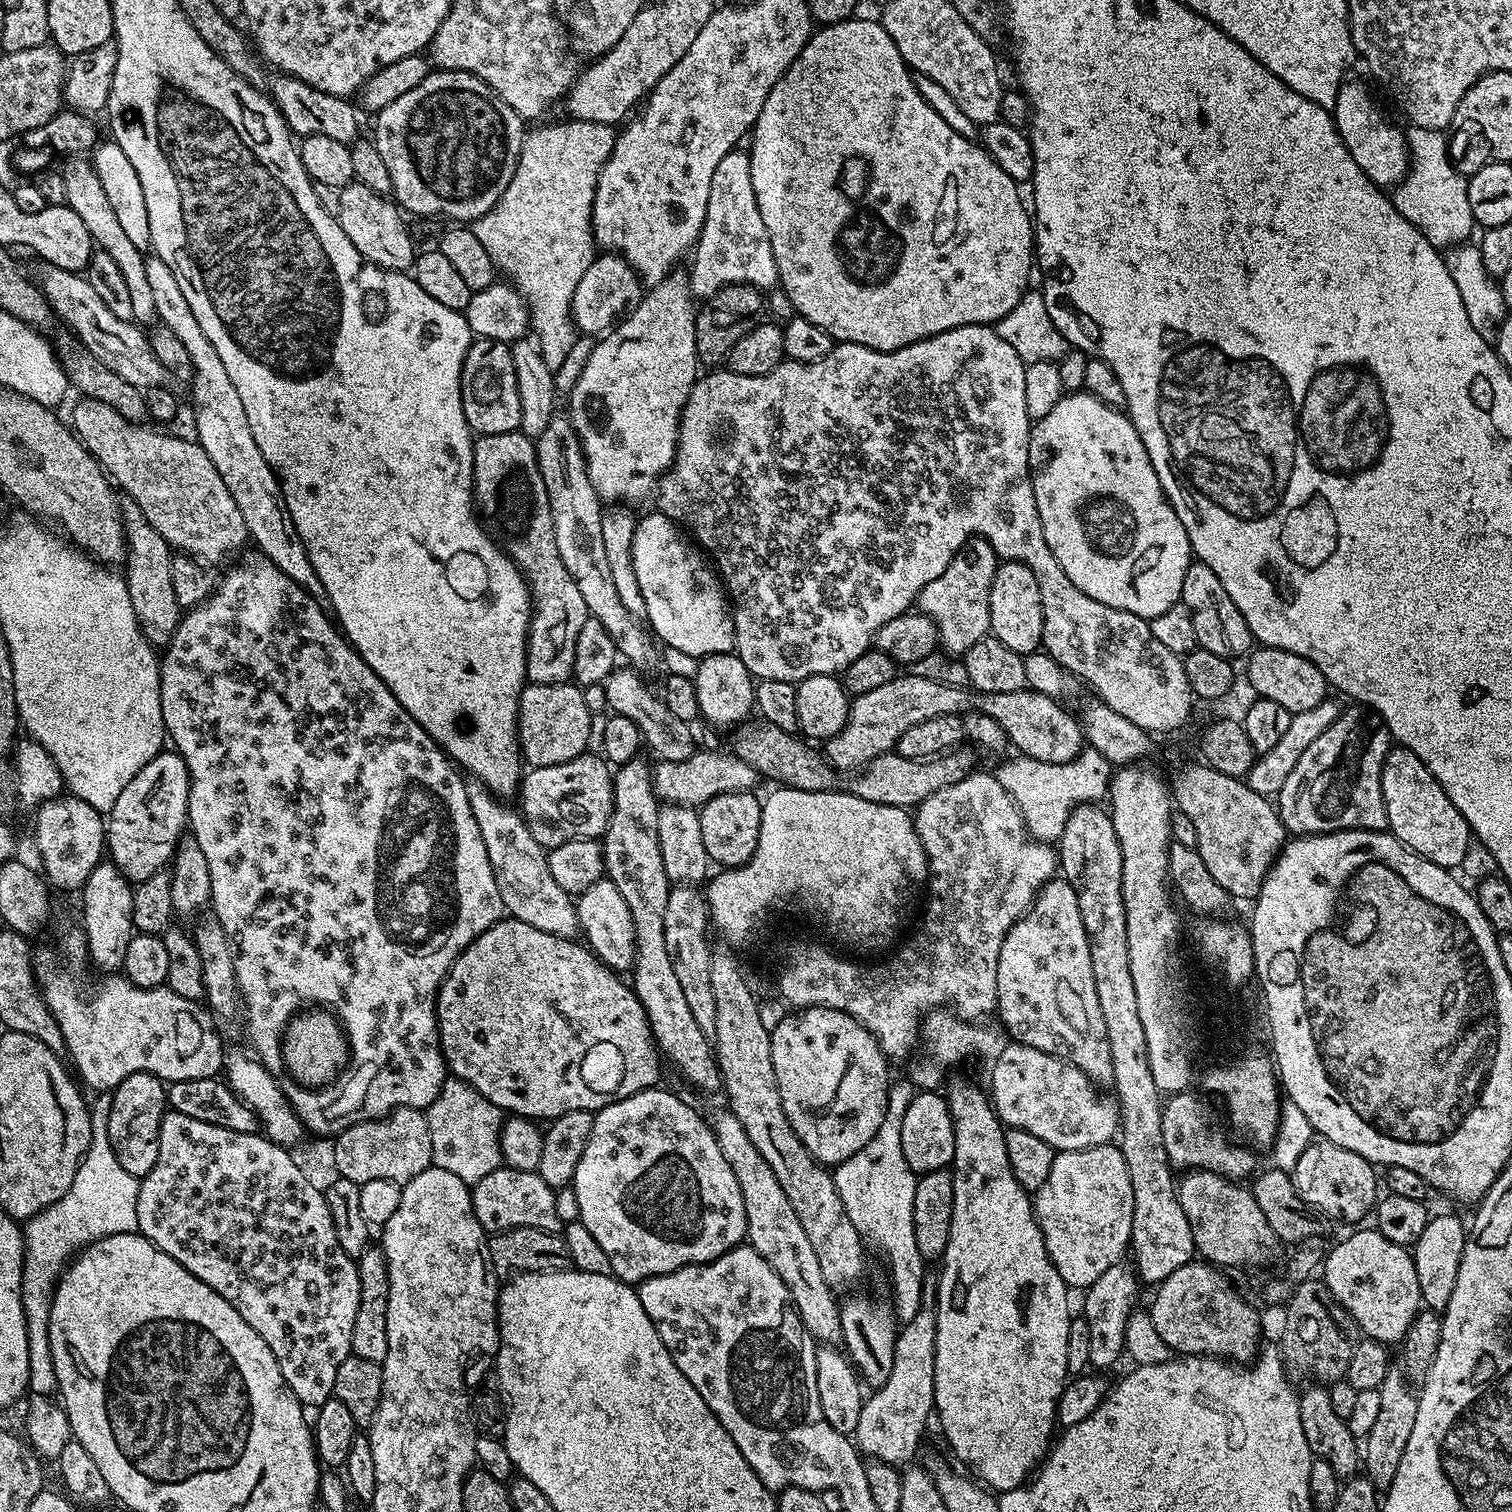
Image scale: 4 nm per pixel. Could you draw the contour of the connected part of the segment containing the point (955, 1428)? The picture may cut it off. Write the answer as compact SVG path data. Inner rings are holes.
M952 1080L946 1091L950 1118L954 1126L954 1158L950 1165L954 1182L954 1202L950 1218L950 1238L946 1242L946 1250L939 1265L940 1276L936 1286L937 1338L934 1350L934 1394L936 1395L935 1411L940 1414L940 1428L952 1447L952 1452L964 1464L976 1467L975 1475L993 1493L1009 1492L1025 1483L1028 1471L1031 1473L1043 1461L1050 1451L1050 1445L1057 1431L1056 1402L1059 1400L1066 1381L1069 1379L1066 1366L1066 1337L1070 1335L1072 1316L1068 1312L1068 1295L1070 1289L1065 1284L1062 1274L1052 1264L1044 1245L1044 1235L1040 1223L1036 1221L1034 1200L1027 1190L1014 1178L1010 1170L1010 1160L1006 1158L1005 1125L996 1116L996 1110L990 1103L987 1091L975 1088L968 1080Z

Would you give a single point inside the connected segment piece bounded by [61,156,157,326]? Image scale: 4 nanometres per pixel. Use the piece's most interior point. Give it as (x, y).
(85, 195)

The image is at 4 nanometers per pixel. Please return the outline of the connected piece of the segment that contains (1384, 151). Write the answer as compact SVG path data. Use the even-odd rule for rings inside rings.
M1349 79L1341 86L1336 99L1334 119L1340 141L1350 150L1350 158L1354 158L1358 166L1362 166L1362 170L1372 181L1381 186L1395 186L1408 175L1410 149L1407 135L1391 128L1384 121L1384 116L1380 113L1379 106L1372 101L1366 85Z

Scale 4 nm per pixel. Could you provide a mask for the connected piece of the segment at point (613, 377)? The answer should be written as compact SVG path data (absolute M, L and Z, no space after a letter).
M674 271L662 282L651 285L631 311L593 343L597 344L593 346L568 396L566 415L578 434L588 477L601 501L627 502L636 506L651 492L653 495L657 478L672 467L672 459L676 457L680 415L698 379L695 352L698 308L692 303L694 297L688 284L687 271Z

